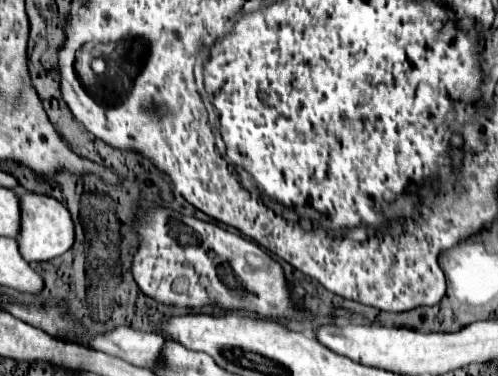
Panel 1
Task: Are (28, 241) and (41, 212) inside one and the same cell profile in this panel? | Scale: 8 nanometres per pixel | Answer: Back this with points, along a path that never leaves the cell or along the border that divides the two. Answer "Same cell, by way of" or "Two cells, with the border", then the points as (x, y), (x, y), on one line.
Same cell, by way of (35, 227)

